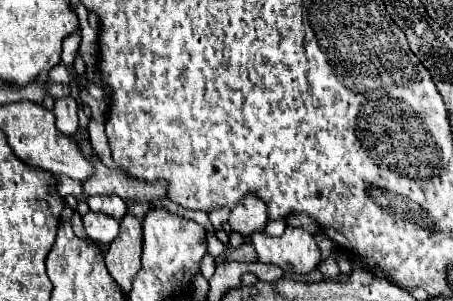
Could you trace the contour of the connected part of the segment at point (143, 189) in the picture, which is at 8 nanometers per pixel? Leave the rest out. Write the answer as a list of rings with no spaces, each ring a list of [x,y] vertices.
[[[88,130],[76,134],[76,144],[82,150],[82,156],[94,166],[94,174],[84,182],[84,198],[96,196],[96,194],[116,194],[130,202],[158,202],[160,198],[166,198],[166,184],[156,182],[148,184],[138,178],[128,178],[116,170],[110,170],[104,166],[90,144]]]

